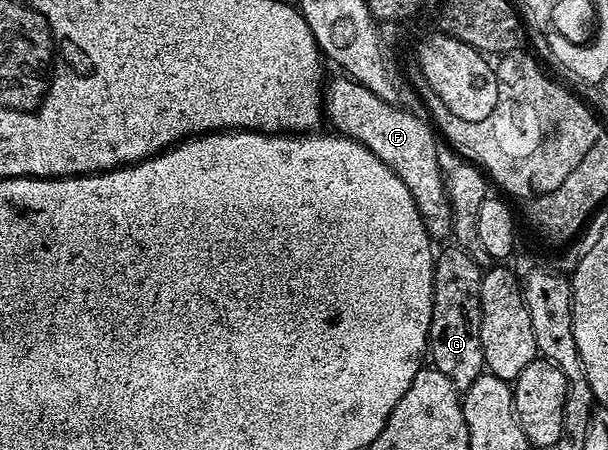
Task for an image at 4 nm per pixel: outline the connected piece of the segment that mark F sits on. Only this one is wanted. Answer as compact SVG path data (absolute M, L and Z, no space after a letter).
M338 74L338 77L331 84L329 81L324 92L324 110L328 115L328 120L331 120L338 127L335 129L341 135L358 140L364 146L368 146L368 150L372 150L375 159L381 161L383 167L387 168L398 179L398 183L405 186L407 192L412 194L414 206L420 210L422 220L425 222L431 237L449 237L452 232L452 201L450 195L446 193L446 178L442 171L440 151L438 152L438 144L434 141L435 129L425 119L422 121L420 117L413 116L412 113L397 108L398 106L397 103L372 94L372 90L365 88L359 80L351 80L345 74Z

